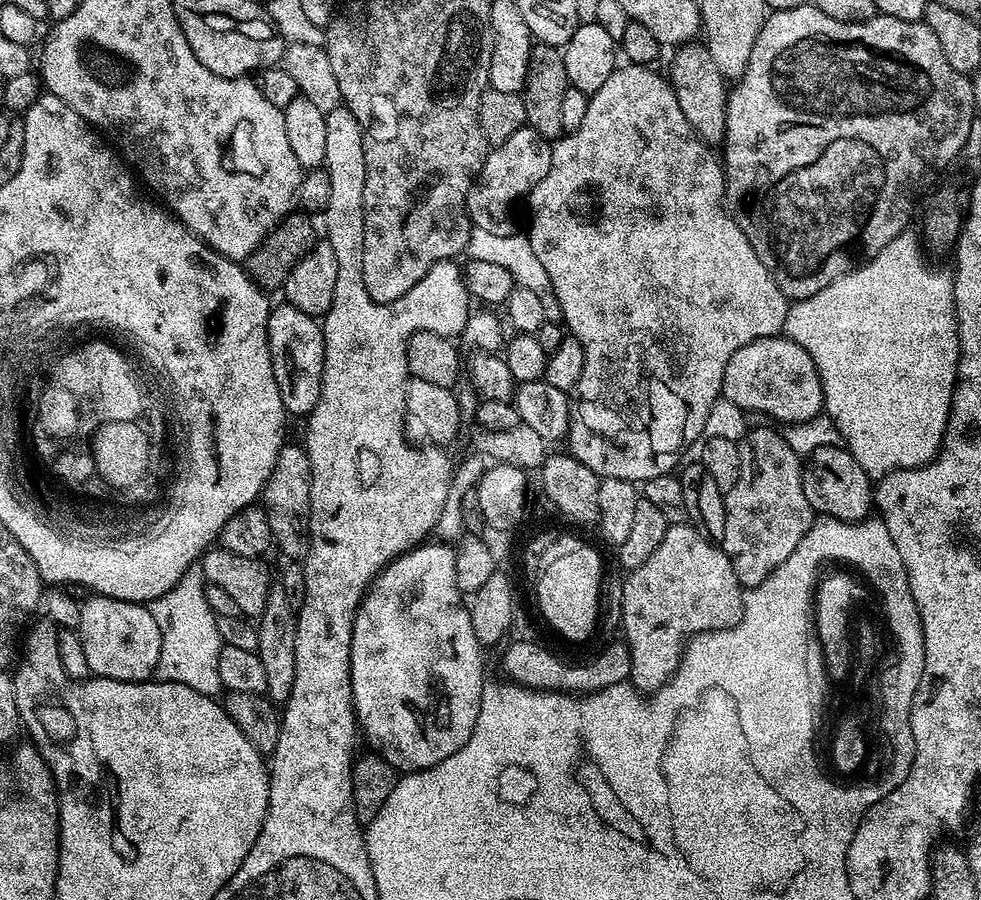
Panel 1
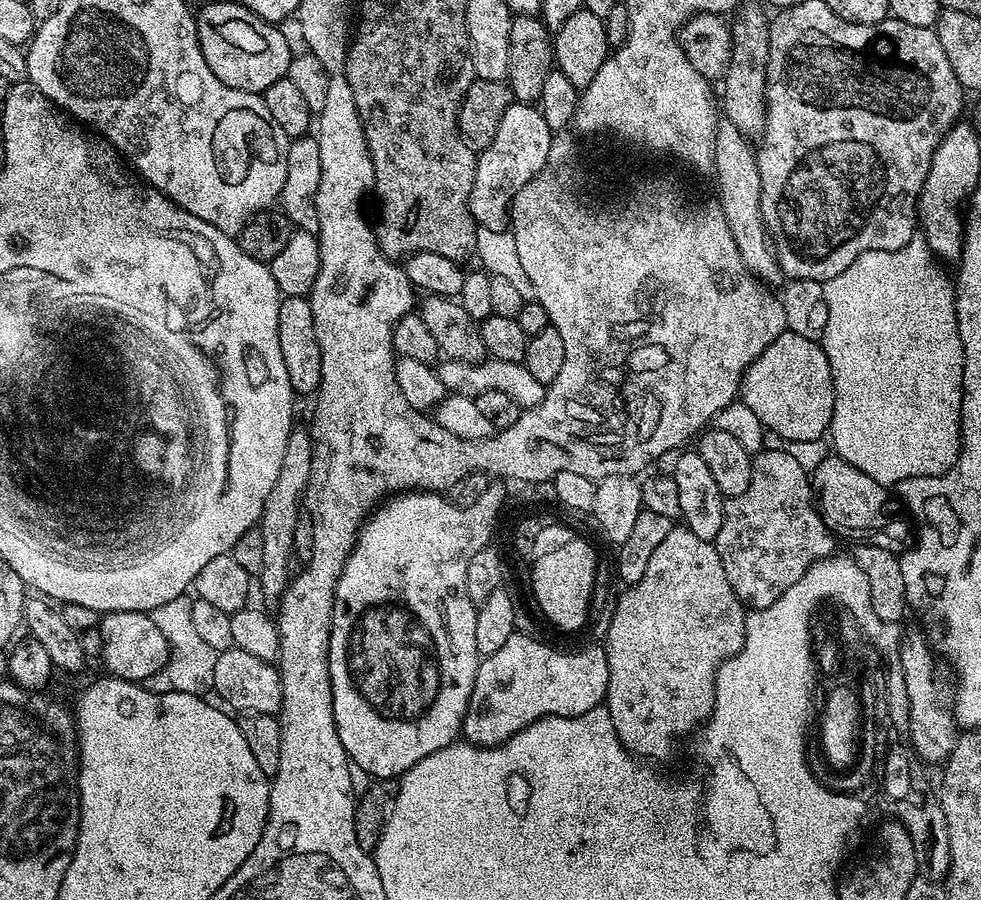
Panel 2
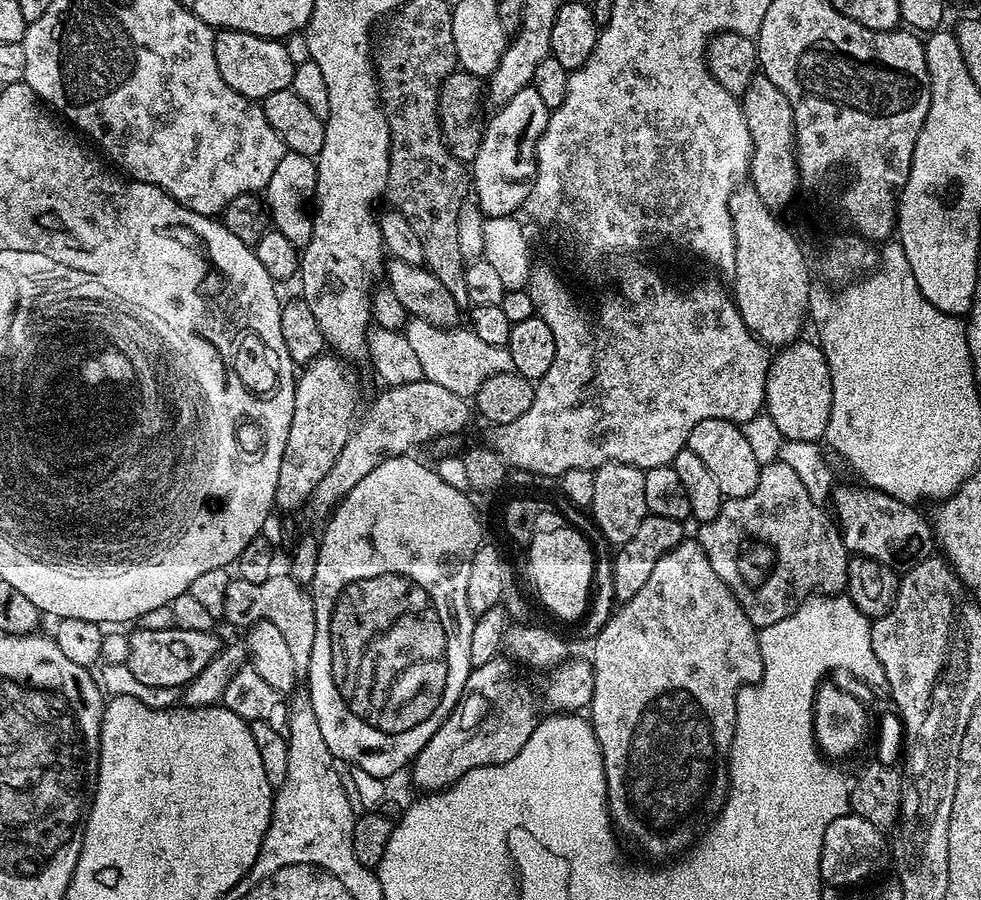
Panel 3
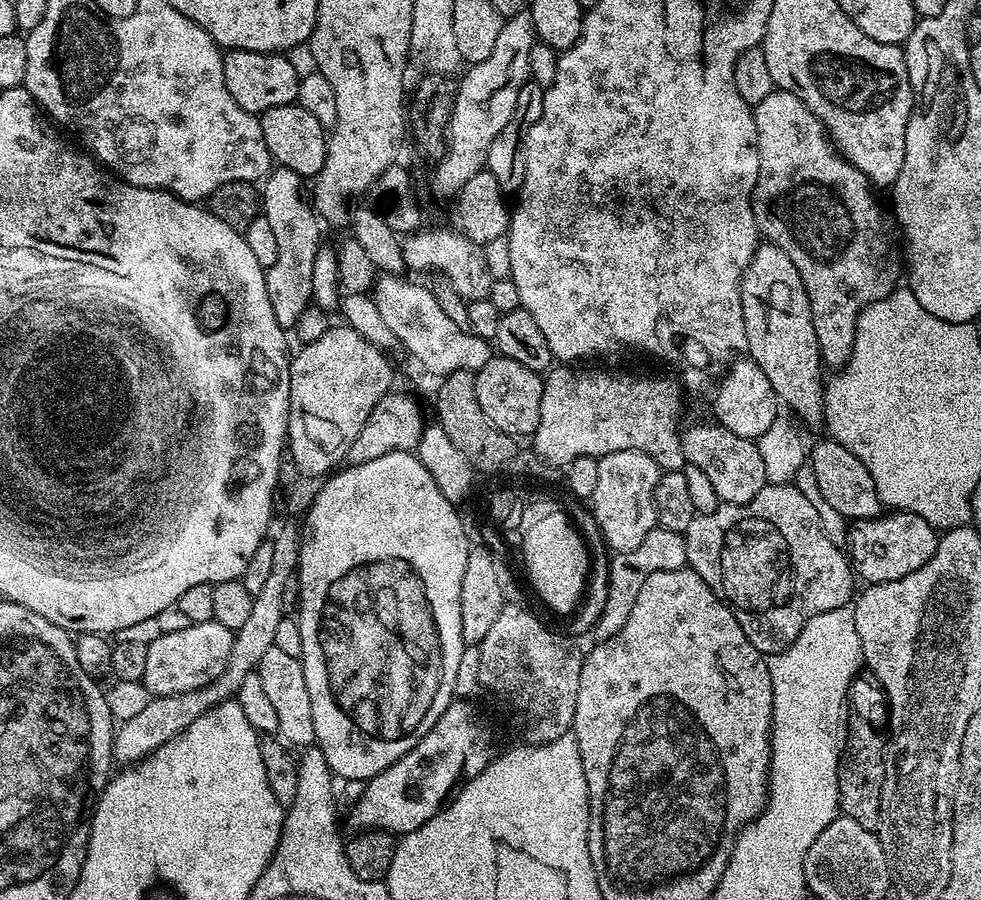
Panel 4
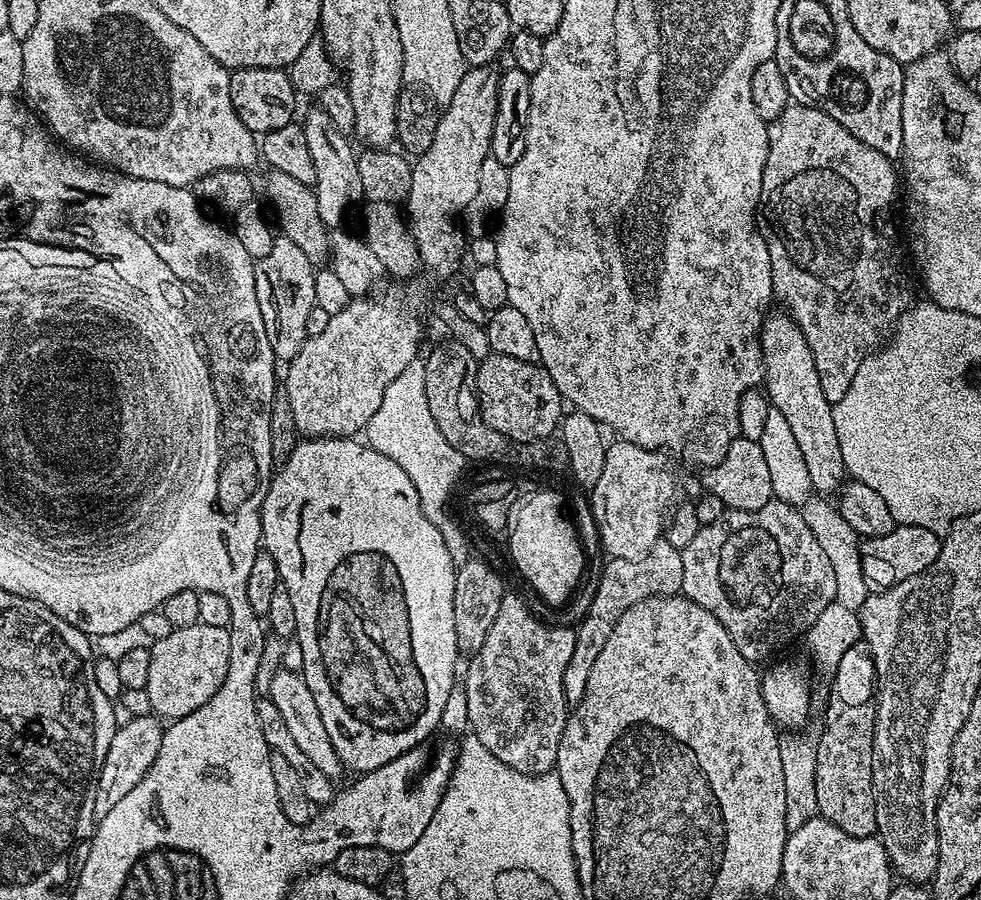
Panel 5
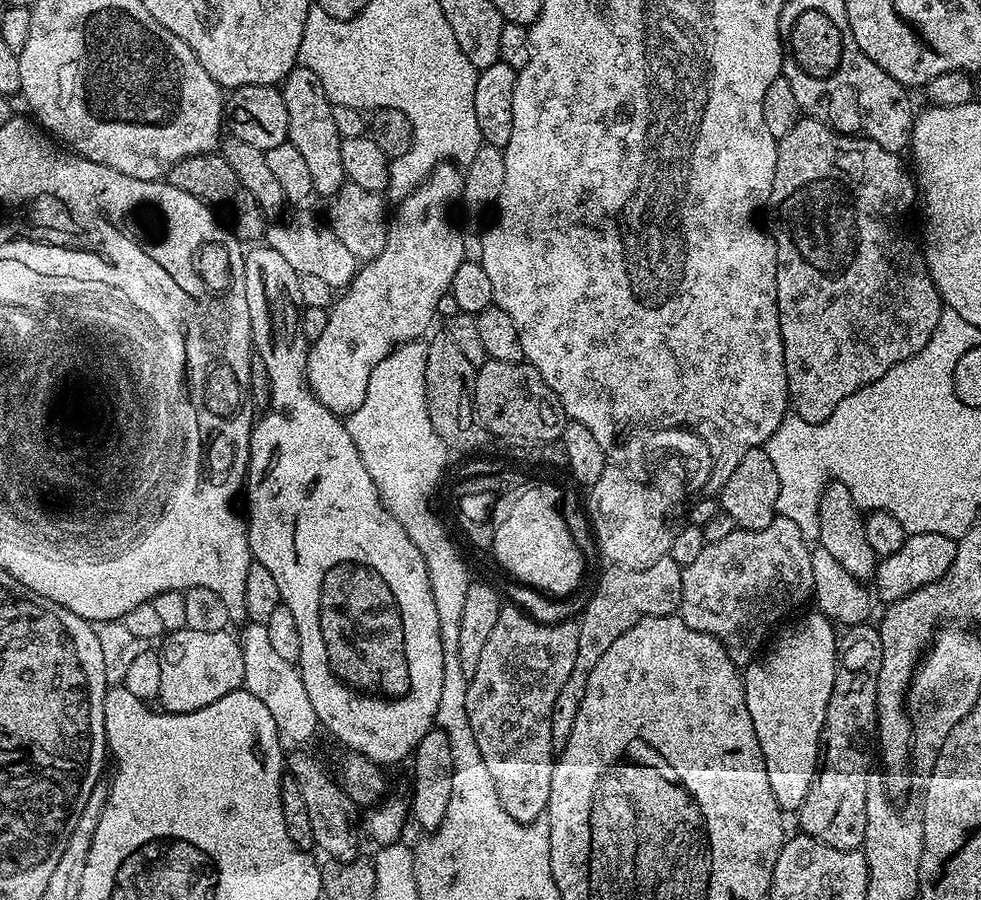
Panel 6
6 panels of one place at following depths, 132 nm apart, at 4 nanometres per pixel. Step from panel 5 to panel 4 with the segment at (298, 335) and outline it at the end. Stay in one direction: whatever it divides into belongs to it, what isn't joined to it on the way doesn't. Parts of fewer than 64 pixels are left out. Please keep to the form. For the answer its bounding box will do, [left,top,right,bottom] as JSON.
[262,166,321,330]

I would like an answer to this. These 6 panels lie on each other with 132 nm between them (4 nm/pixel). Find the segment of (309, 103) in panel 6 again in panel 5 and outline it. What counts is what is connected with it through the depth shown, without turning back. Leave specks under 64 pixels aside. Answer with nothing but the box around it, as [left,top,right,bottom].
[302,106,364,225]

